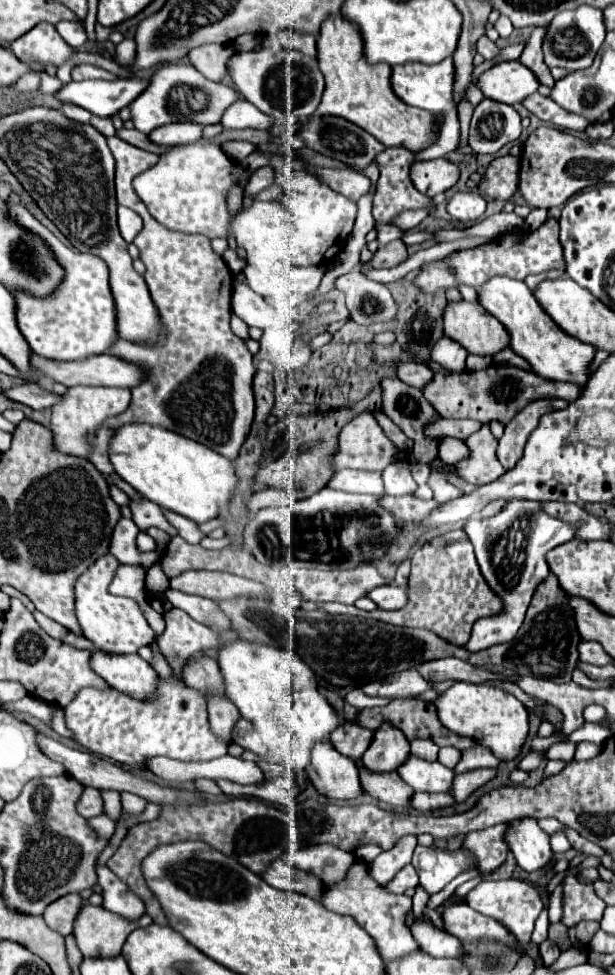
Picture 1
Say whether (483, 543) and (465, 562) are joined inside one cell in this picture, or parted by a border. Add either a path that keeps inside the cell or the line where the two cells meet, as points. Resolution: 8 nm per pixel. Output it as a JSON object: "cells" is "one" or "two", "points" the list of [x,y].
{"cells":"two","points":[[463,529],[472,542],[483,578],[488,582],[491,590],[498,595],[502,603]]}

